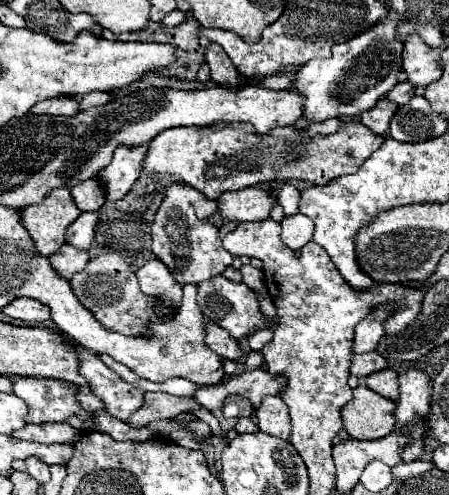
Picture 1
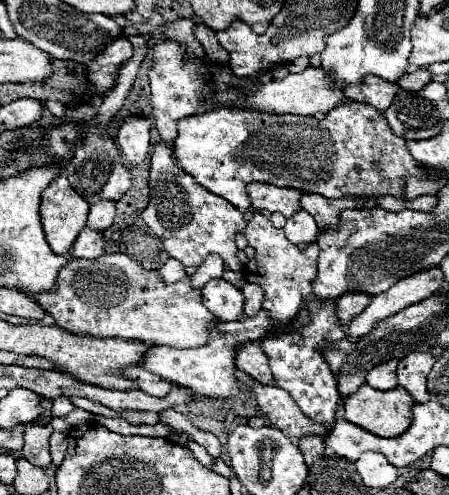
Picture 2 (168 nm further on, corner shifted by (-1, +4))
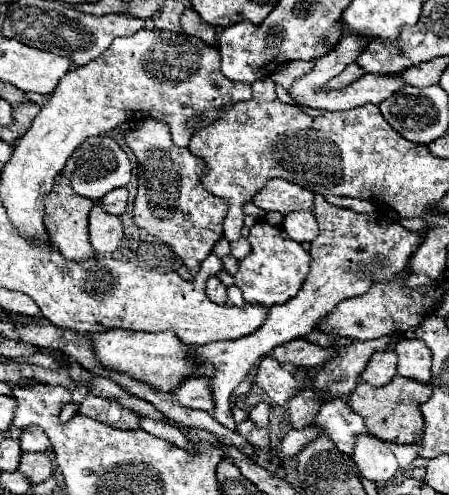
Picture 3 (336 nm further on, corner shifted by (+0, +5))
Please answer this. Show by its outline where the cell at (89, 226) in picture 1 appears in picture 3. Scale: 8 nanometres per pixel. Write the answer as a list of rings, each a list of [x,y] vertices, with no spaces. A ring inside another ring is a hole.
[[[118,188],[118,190],[112,190],[108,192],[102,200],[102,208],[108,212],[108,214],[116,214],[120,216],[124,210],[126,210],[126,204],[128,204],[128,190],[126,188]]]

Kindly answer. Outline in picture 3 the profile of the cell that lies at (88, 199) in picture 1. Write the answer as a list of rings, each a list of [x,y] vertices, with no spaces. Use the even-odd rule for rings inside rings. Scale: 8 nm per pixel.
[[[107,136],[88,138],[74,150],[74,154],[68,158],[68,162],[64,166],[64,176],[72,182],[74,192],[78,196],[84,196],[94,201],[102,198],[110,190],[126,187],[131,180],[131,172],[132,166],[126,153],[114,139]],[[120,174],[124,174],[124,178],[120,178]]]

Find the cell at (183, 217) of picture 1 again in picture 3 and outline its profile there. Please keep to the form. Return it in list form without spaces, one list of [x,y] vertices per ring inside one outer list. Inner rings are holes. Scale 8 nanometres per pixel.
[[[154,118],[134,120],[130,128],[124,132],[124,142],[128,144],[128,148],[134,152],[138,160],[138,194],[136,194],[134,210],[132,210],[136,226],[144,228],[152,236],[158,236],[164,244],[168,244],[188,266],[190,274],[196,276],[200,270],[200,262],[212,252],[214,244],[222,238],[222,222],[228,210],[226,200],[206,192],[206,188],[202,186],[202,176],[206,174],[204,162],[198,160],[198,156],[194,156],[188,148],[174,146],[166,122],[154,120]]]

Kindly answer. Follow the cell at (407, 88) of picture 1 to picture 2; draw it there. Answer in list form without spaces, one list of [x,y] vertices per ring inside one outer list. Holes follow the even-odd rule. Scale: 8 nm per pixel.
[[[419,69],[419,71],[413,71],[413,73],[405,73],[405,75],[399,79],[397,85],[399,85],[403,91],[419,91],[419,89],[423,89],[429,81],[431,81],[431,75],[429,75],[427,71],[423,71],[423,69]]]

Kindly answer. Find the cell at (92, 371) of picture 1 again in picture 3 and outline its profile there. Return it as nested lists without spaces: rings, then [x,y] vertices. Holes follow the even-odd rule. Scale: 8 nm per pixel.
[[[188,378],[184,380],[174,396],[178,398],[178,402],[186,408],[198,408],[198,410],[214,410],[214,394],[210,390],[210,380],[206,378]]]

